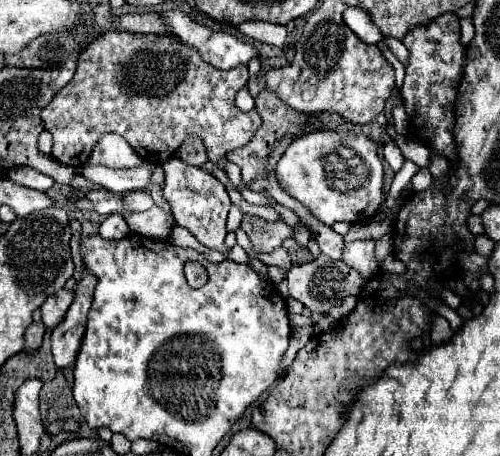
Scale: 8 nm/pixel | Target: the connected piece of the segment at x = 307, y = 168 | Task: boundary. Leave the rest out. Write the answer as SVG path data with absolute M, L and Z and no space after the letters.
M312 131L288 145L276 163L276 179L320 221L368 221L384 201L384 165L376 151L376 141L364 133Z

